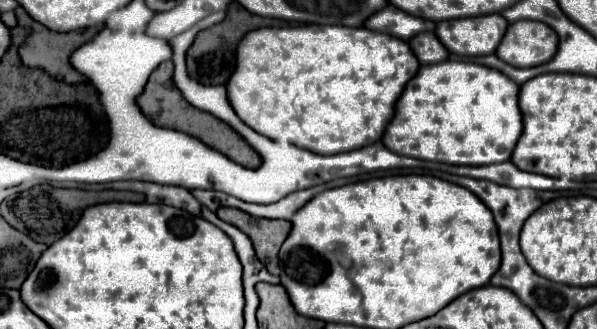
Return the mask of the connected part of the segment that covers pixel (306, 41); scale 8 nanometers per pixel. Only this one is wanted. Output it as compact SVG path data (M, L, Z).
M306 24L292 28L256 28L236 46L236 68L226 82L232 108L244 124L262 136L284 140L316 154L338 154L374 144L382 138L394 104L406 82L418 72L420 62L404 40L368 28Z

